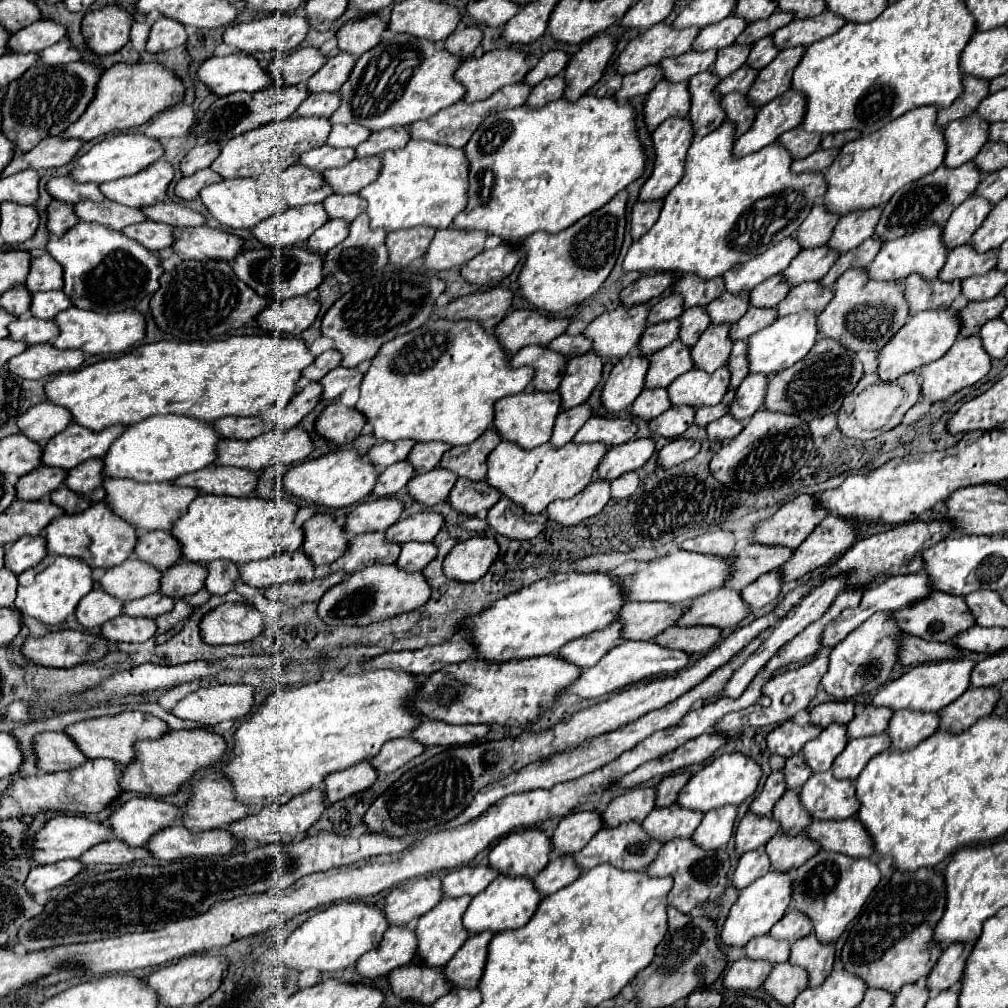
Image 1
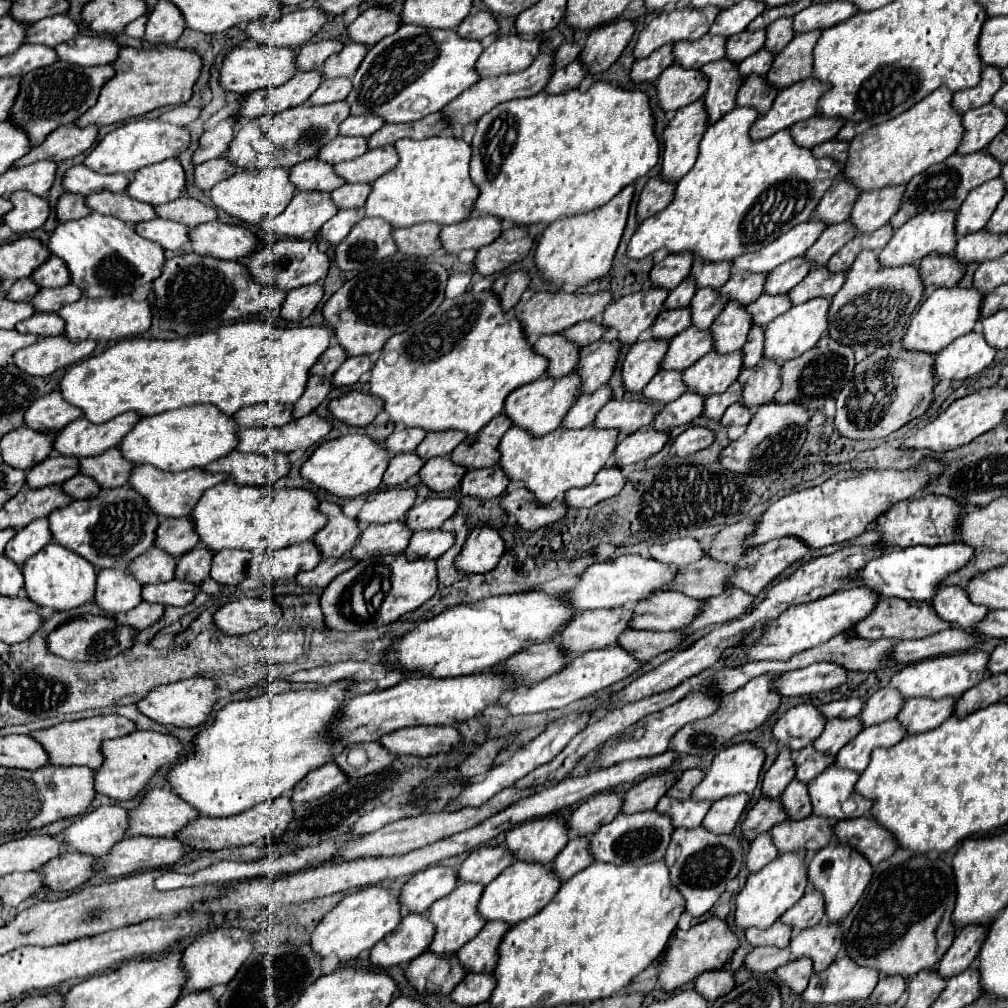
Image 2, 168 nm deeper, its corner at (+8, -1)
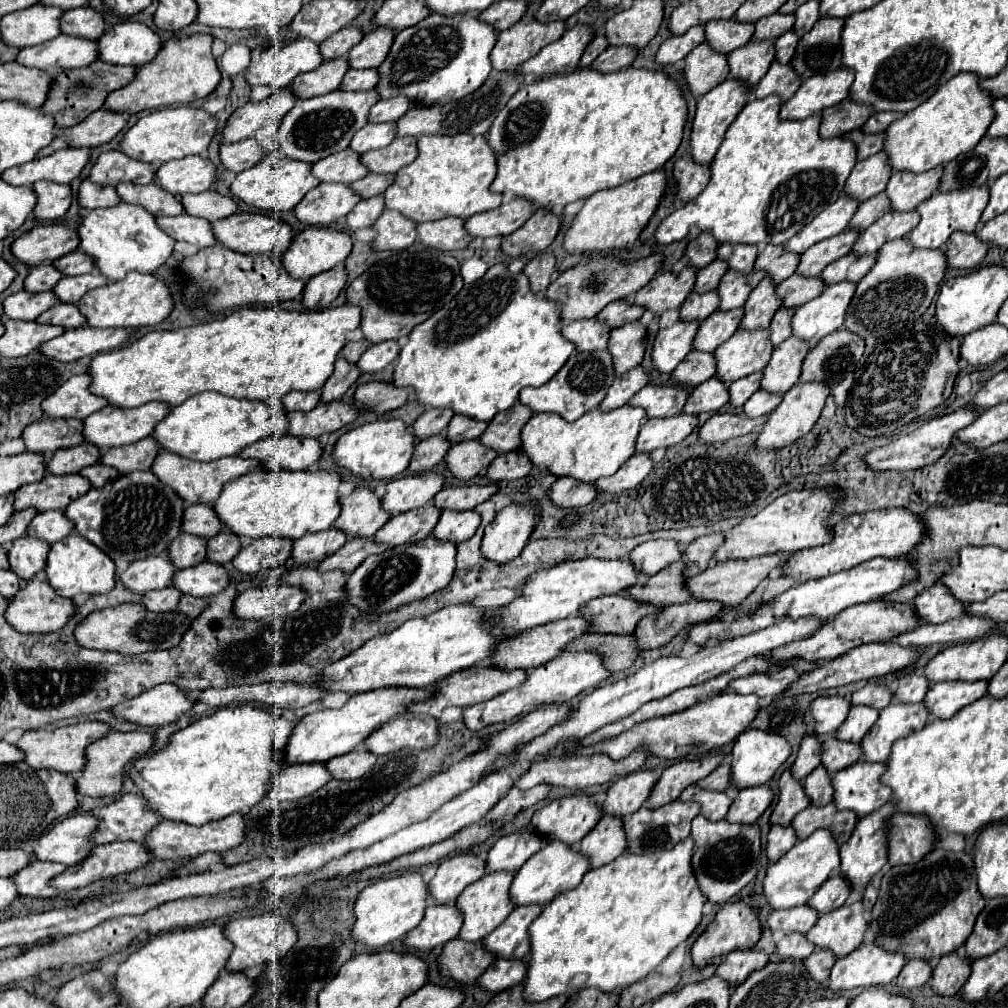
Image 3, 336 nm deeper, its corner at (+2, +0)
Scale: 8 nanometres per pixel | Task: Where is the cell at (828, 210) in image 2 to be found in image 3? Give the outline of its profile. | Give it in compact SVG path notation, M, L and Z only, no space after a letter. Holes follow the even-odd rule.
M877 152L875 156L855 164L845 184L845 194L853 196L859 202L865 202L885 190L891 174L893 170L889 170L889 158L885 158L885 152Z

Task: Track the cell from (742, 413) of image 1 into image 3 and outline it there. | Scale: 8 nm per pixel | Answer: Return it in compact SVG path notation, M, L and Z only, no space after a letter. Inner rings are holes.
M791 336L785 342L781 342L763 370L761 388L785 394L791 386L797 384L797 378L801 374L801 362L805 360L805 354L809 350L809 342L801 342L801 338Z

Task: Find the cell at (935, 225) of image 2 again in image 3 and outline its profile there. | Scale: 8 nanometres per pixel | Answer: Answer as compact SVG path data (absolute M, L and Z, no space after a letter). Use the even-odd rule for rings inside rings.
M987 184L969 188L969 190L951 190L949 194L945 194L945 192L933 194L925 202L921 202L921 206L917 206L917 210L921 214L921 222L909 232L909 240L913 242L915 248L943 248L955 230L975 232L987 202L989 202Z

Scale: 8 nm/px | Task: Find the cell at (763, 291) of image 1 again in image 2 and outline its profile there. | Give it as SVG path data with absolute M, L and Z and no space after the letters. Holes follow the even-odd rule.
M803 257L791 259L791 261L775 267L775 271L767 273L763 293L767 293L767 295L787 295L807 273L809 273L809 265Z

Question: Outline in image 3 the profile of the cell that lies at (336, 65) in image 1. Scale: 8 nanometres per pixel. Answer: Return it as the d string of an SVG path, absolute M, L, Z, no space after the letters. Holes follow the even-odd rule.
M377 28L371 34L365 34L361 44L351 48L349 64L351 68L377 68L381 66L385 54L389 54L389 46L393 44L395 30Z

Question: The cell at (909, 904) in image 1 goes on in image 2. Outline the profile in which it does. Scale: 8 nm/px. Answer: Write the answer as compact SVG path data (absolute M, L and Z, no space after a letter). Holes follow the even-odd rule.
M923 855L911 857L911 861L905 861L901 865L893 865L871 881L863 901L859 903L855 919L845 935L847 955L861 967L871 967L885 977L901 975L909 979L923 969L933 969L953 941L951 911L947 911L949 905L955 905L955 879L949 861L943 857L931 861L927 855Z

